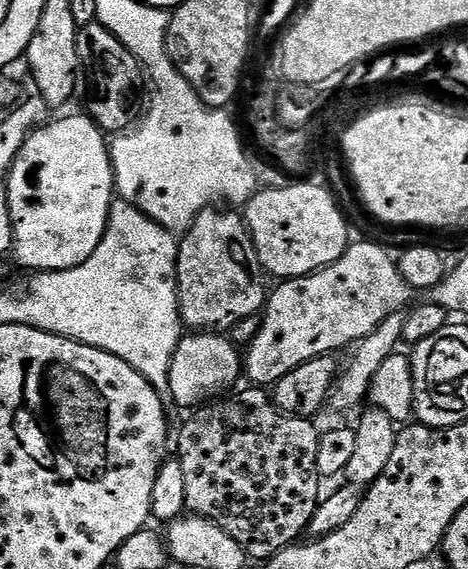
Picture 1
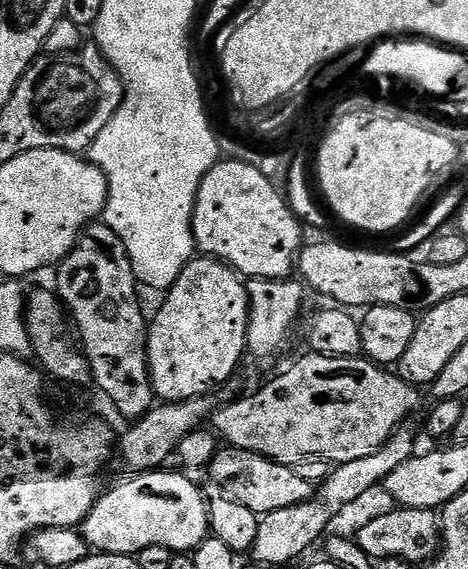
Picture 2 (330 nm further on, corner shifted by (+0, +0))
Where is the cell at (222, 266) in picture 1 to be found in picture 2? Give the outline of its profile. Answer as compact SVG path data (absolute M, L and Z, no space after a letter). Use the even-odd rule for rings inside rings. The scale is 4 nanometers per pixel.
M194 258L182 270L182 274L172 283L172 287L167 289L164 305L156 312L156 317L151 317L148 329L148 369L152 379L152 389L157 397L164 402L175 402L177 400L189 400L195 396L207 396L219 384L224 384L236 372L236 367L240 364L240 359L246 356L248 347L248 285L242 279L235 268L229 268L223 260L215 258Z

